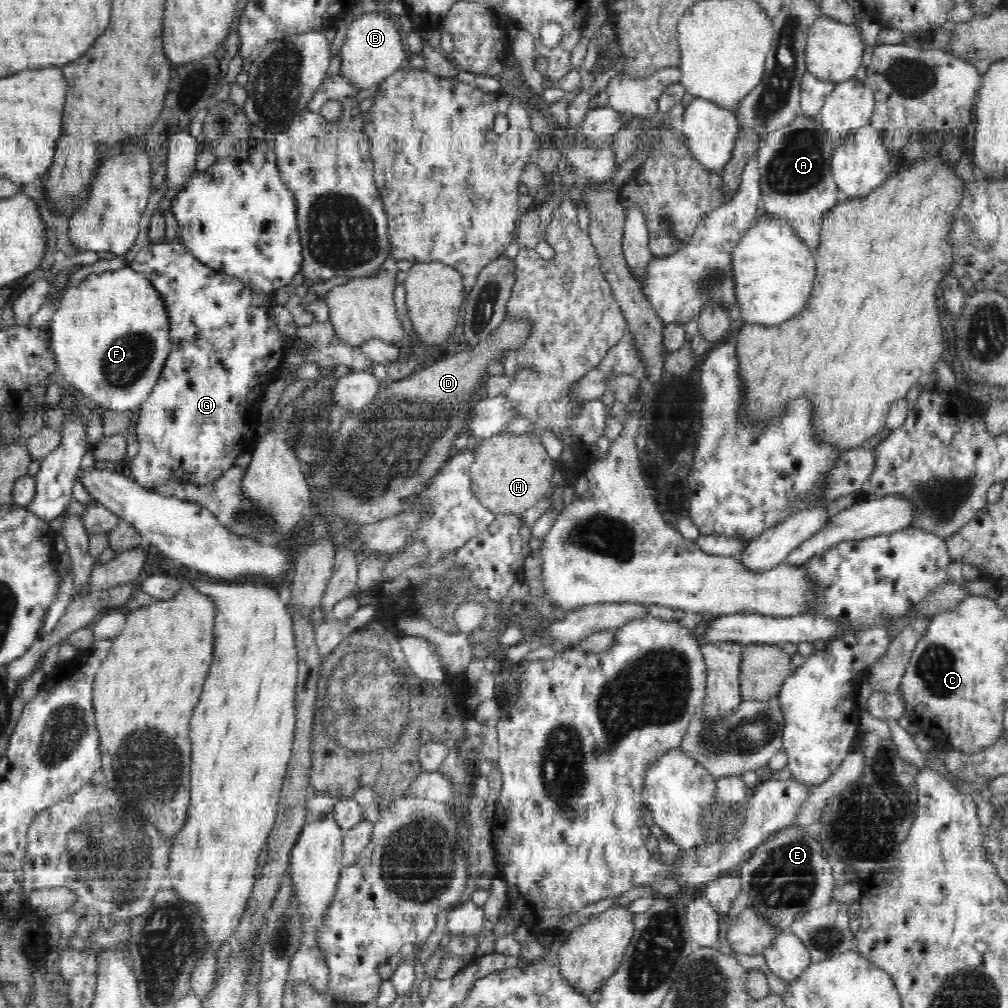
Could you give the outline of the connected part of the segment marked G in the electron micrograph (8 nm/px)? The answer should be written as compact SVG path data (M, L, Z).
M177 237L173 241L166 242L166 240L163 240L158 242L154 246L150 246L150 248L143 246L128 266L144 275L152 283L152 286L158 290L160 297L162 297L163 306L166 307L171 348L167 352L166 364L163 365L158 382L156 382L152 392L150 392L139 408L140 418L135 432L138 440L140 440L140 452L127 462L126 473L128 478L133 479L138 485L150 491L154 491L156 486L167 484L170 480L194 485L211 484L211 482L218 481L228 468L236 465L238 454L245 446L245 439L249 438L251 432L255 429L255 426L251 425L251 421L254 418L254 412L257 411L258 394L262 390L264 391L267 385L273 381L276 370L282 369L287 353L287 348L284 346L284 342L282 342L282 332L268 318L268 308L270 306L268 306L268 298L266 296L250 296L250 292L246 290L246 287L250 287L248 283L244 283L244 281L238 282L238 280L226 276L226 272L216 272L209 265L202 264L196 256L190 254L190 251Z

